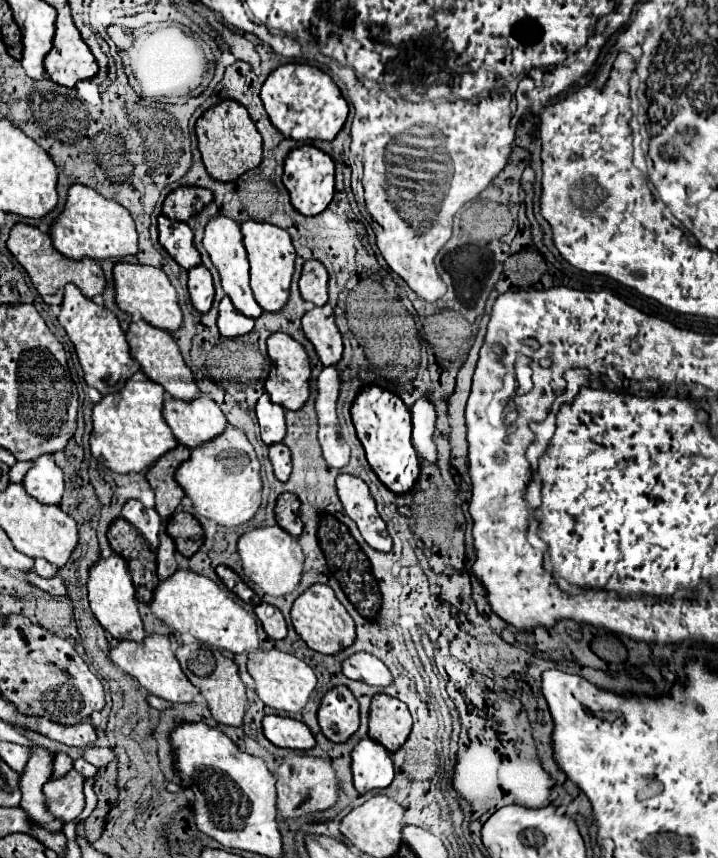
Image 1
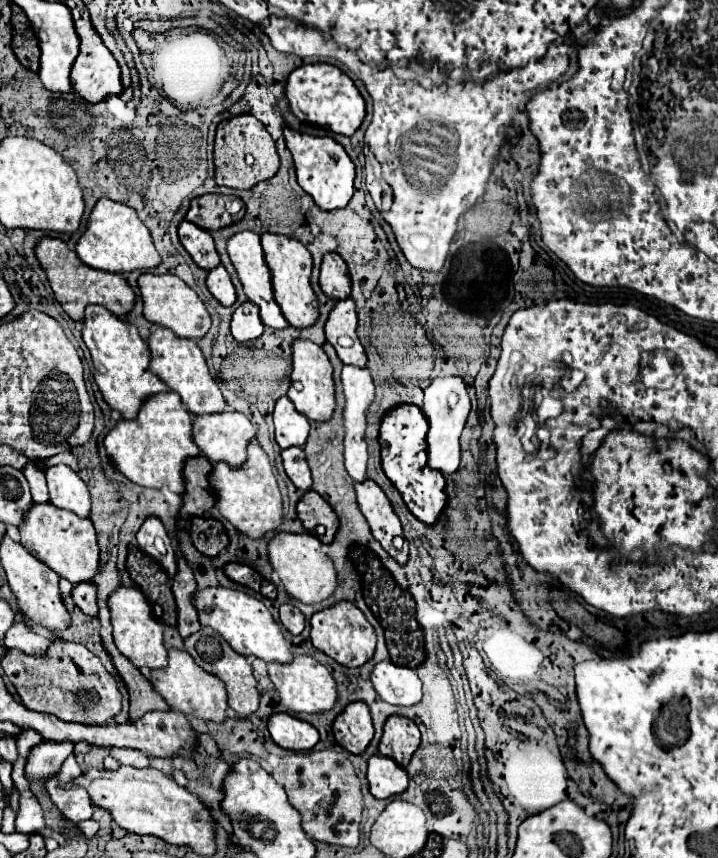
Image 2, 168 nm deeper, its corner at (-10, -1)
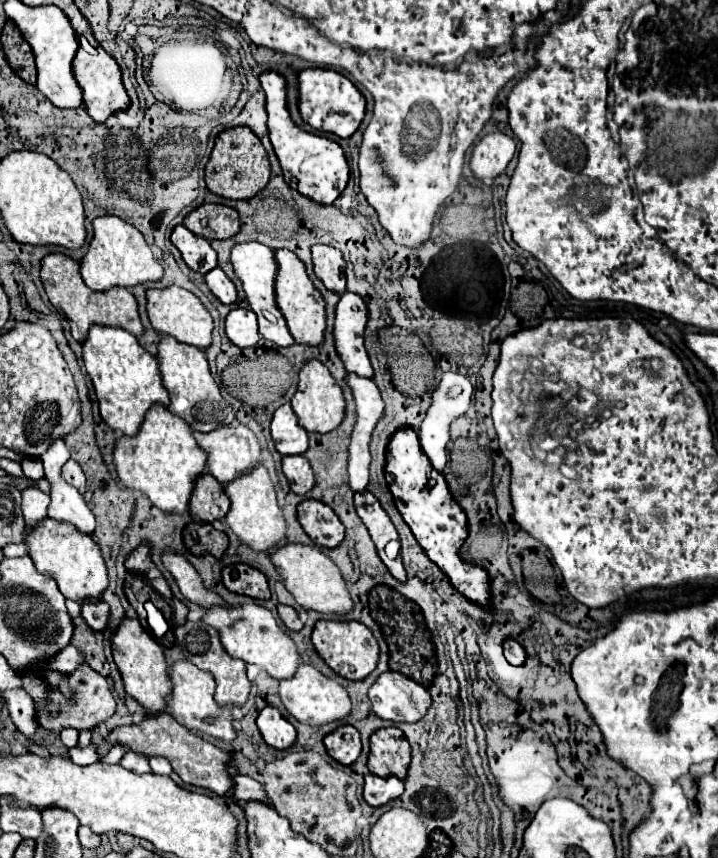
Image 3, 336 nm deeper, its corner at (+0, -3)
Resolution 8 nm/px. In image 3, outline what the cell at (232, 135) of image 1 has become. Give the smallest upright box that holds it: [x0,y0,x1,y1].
[206,127,270,199]

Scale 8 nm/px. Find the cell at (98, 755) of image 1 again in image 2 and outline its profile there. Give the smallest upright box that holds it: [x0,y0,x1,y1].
[110,749,150,767]

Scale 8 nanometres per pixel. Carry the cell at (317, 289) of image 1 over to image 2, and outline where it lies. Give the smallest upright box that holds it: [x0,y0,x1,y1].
[320,253,350,299]

